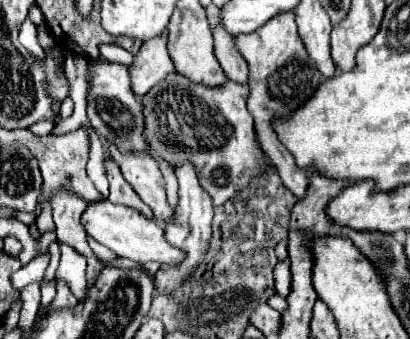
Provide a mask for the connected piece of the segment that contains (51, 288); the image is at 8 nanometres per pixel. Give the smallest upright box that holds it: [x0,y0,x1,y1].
[41,280,56,307]

